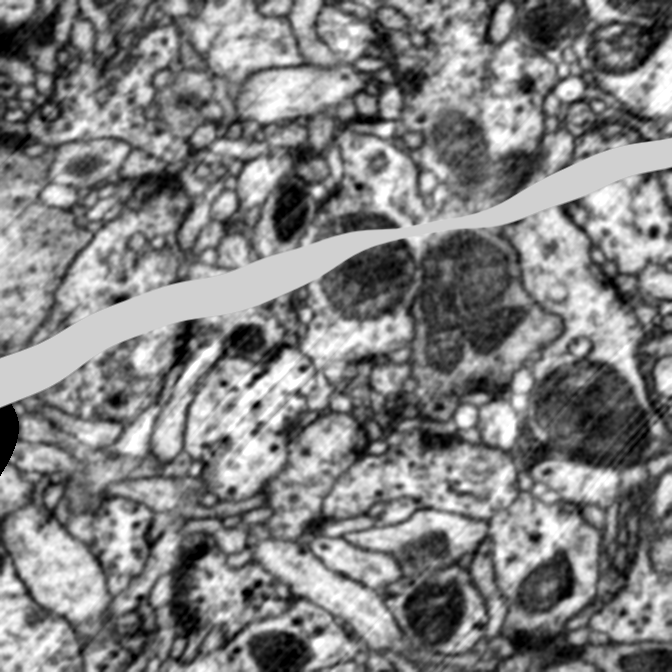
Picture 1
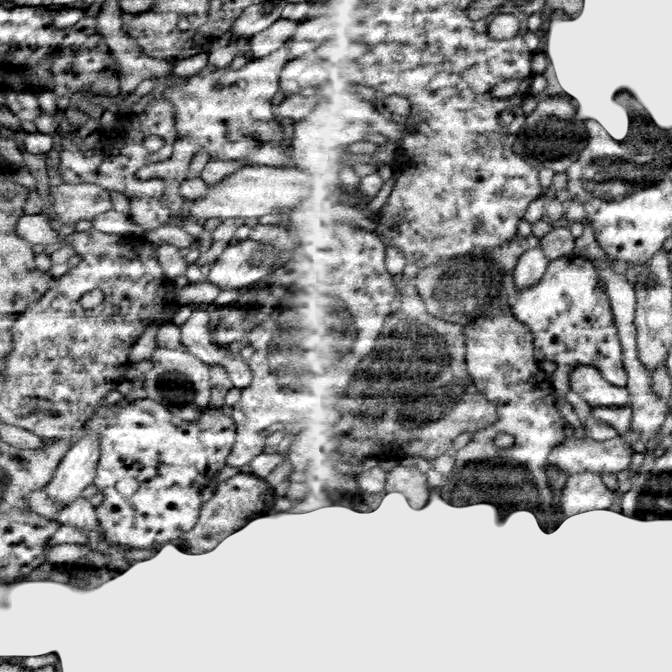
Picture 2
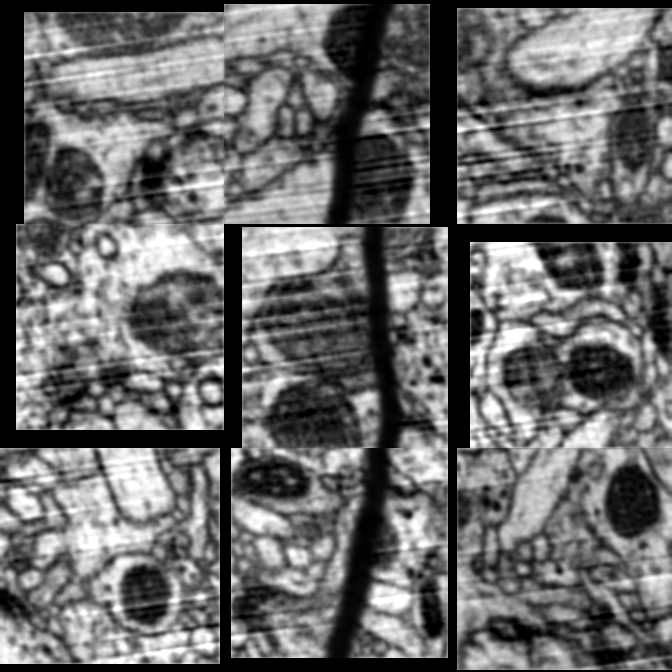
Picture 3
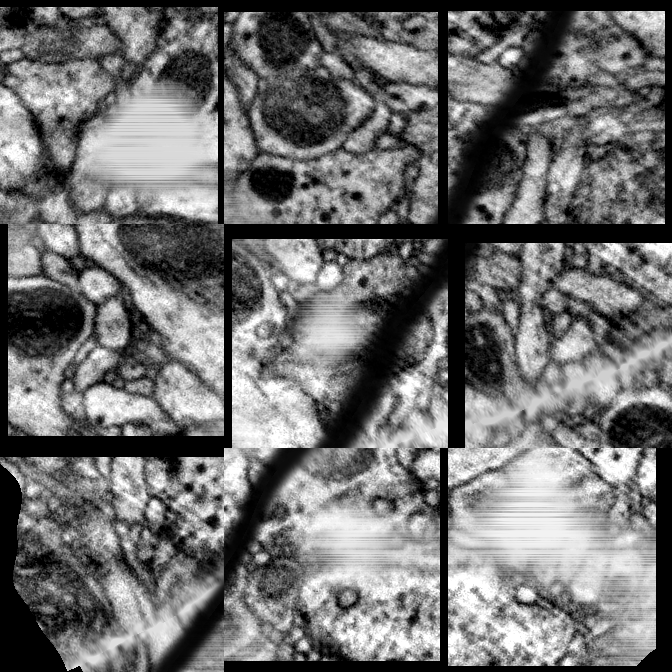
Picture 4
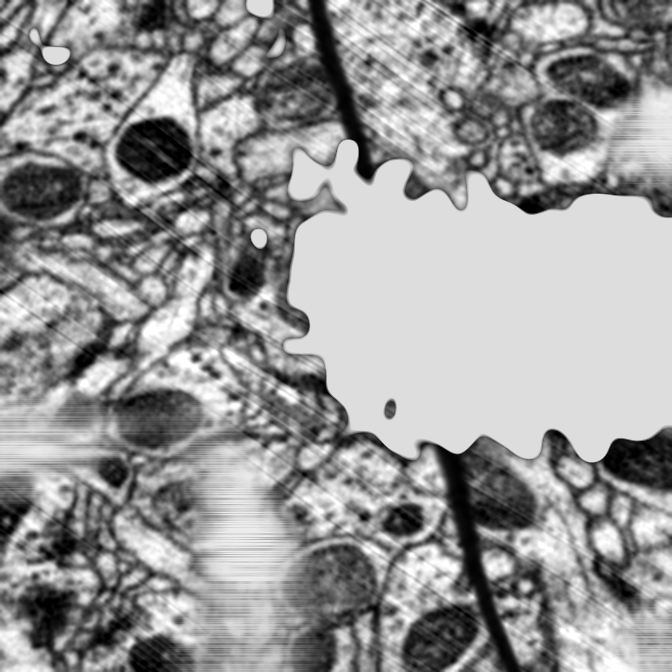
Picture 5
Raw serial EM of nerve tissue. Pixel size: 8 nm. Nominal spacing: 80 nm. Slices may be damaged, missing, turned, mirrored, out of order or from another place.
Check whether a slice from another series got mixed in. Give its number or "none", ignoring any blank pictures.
none

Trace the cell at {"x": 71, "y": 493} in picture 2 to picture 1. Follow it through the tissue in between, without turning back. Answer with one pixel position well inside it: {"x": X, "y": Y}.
{"x": 167, "y": 441}

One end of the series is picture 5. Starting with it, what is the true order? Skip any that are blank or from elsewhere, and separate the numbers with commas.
5, 4, 3, 1, 2

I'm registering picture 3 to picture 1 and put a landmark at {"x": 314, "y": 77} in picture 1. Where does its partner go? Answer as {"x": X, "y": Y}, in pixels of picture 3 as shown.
{"x": 113, "y": 464}

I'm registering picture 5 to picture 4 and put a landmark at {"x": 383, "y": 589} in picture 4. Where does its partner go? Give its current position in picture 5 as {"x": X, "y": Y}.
{"x": 394, "y": 57}

